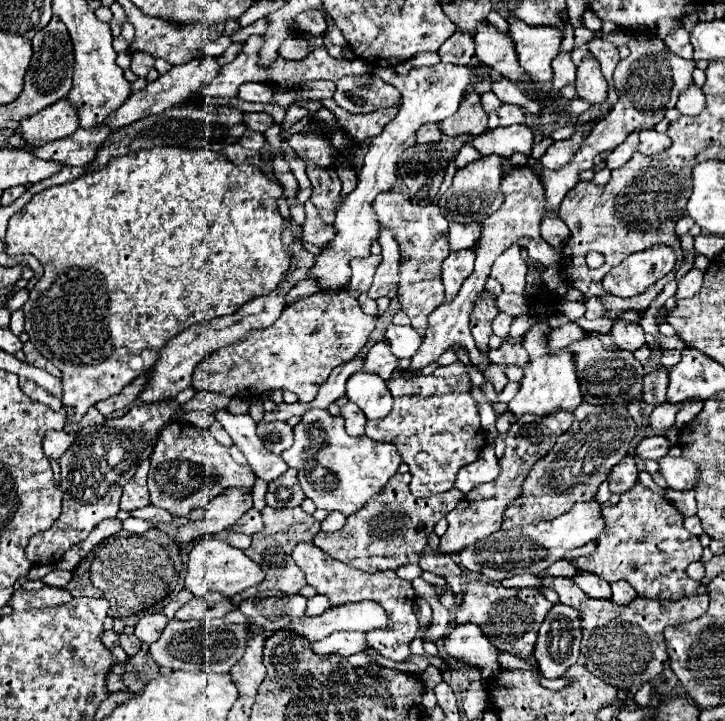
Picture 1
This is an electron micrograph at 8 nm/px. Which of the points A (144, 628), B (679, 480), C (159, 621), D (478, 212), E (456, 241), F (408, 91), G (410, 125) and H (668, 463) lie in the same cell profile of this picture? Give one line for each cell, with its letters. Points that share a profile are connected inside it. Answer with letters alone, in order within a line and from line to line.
A C
B H
D
E
F G

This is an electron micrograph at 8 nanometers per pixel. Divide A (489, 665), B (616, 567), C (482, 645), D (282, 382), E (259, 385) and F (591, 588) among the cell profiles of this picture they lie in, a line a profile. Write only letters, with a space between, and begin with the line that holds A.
A C
B
D E
F

